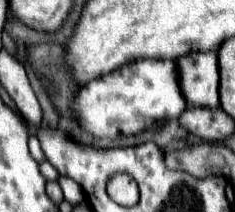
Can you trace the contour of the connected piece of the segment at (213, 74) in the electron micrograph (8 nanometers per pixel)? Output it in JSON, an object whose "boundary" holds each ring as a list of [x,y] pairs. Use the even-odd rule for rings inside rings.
{"boundary":[[[189,53],[177,61],[181,89],[189,107],[219,107],[217,53]]]}

